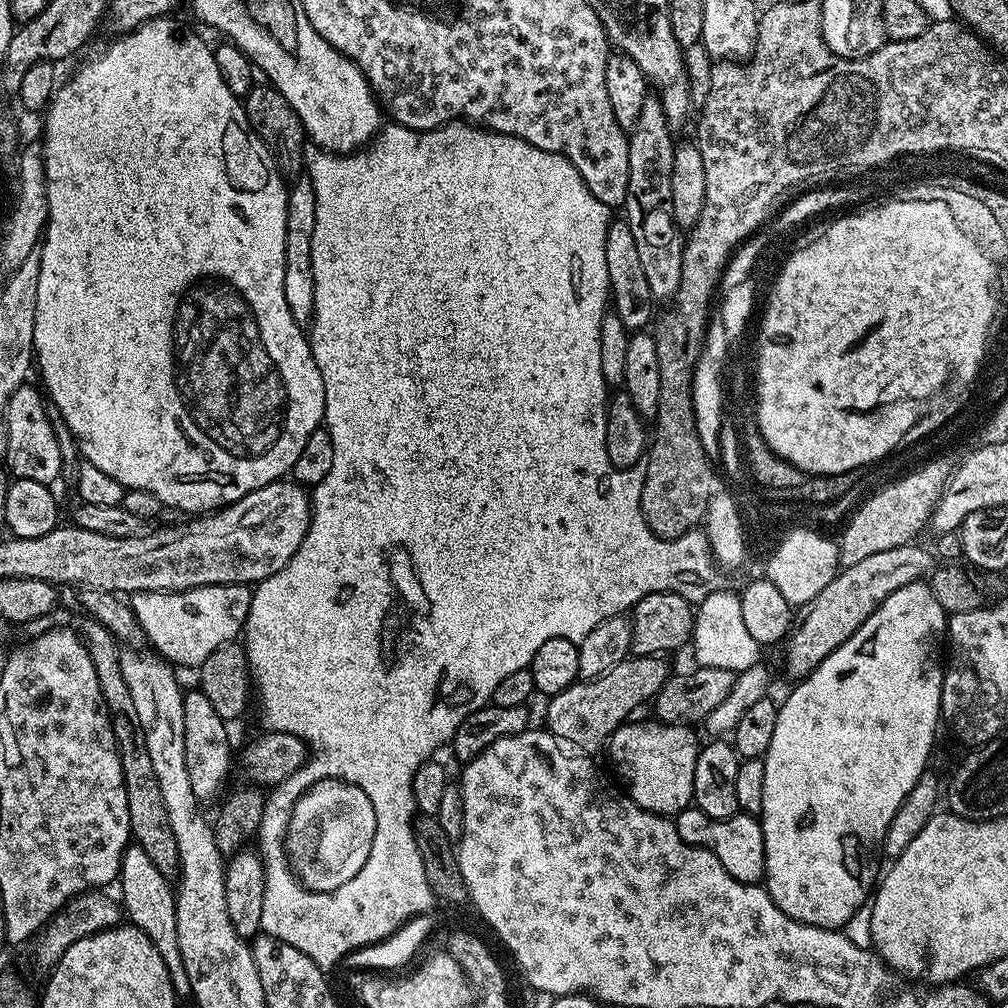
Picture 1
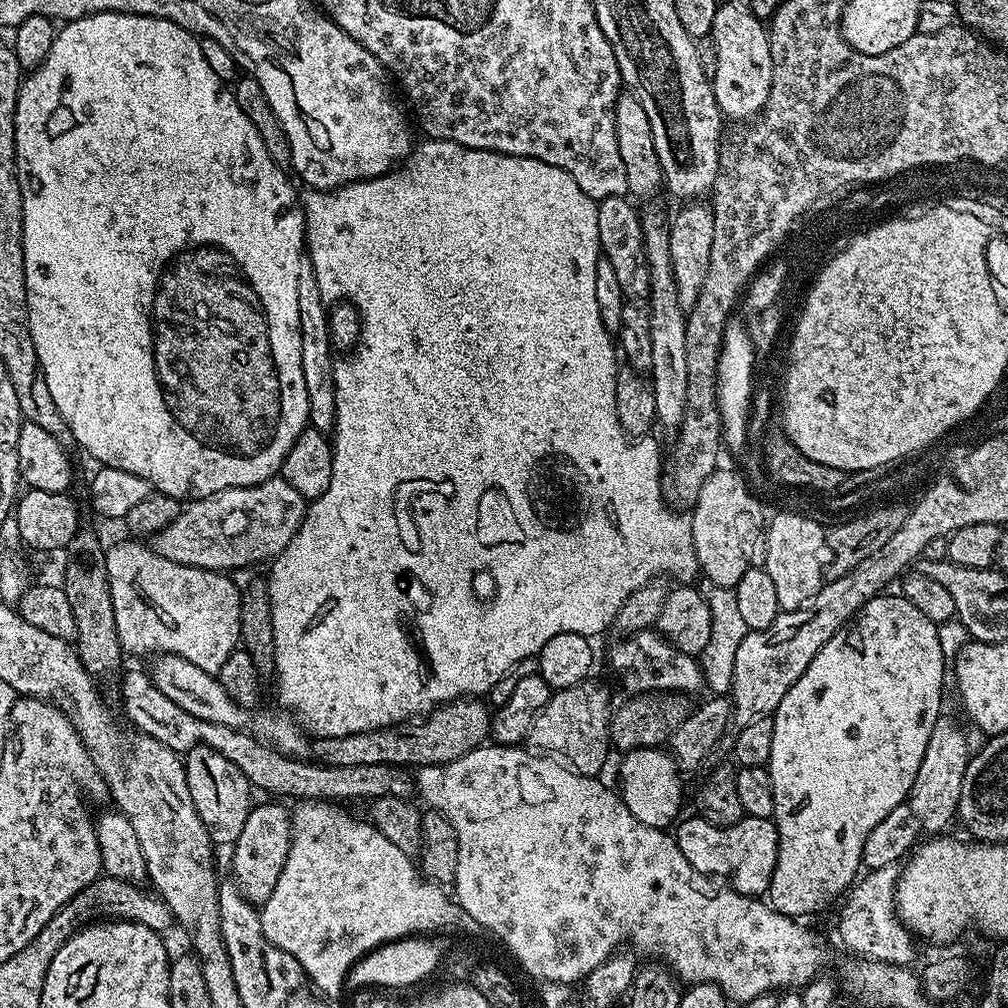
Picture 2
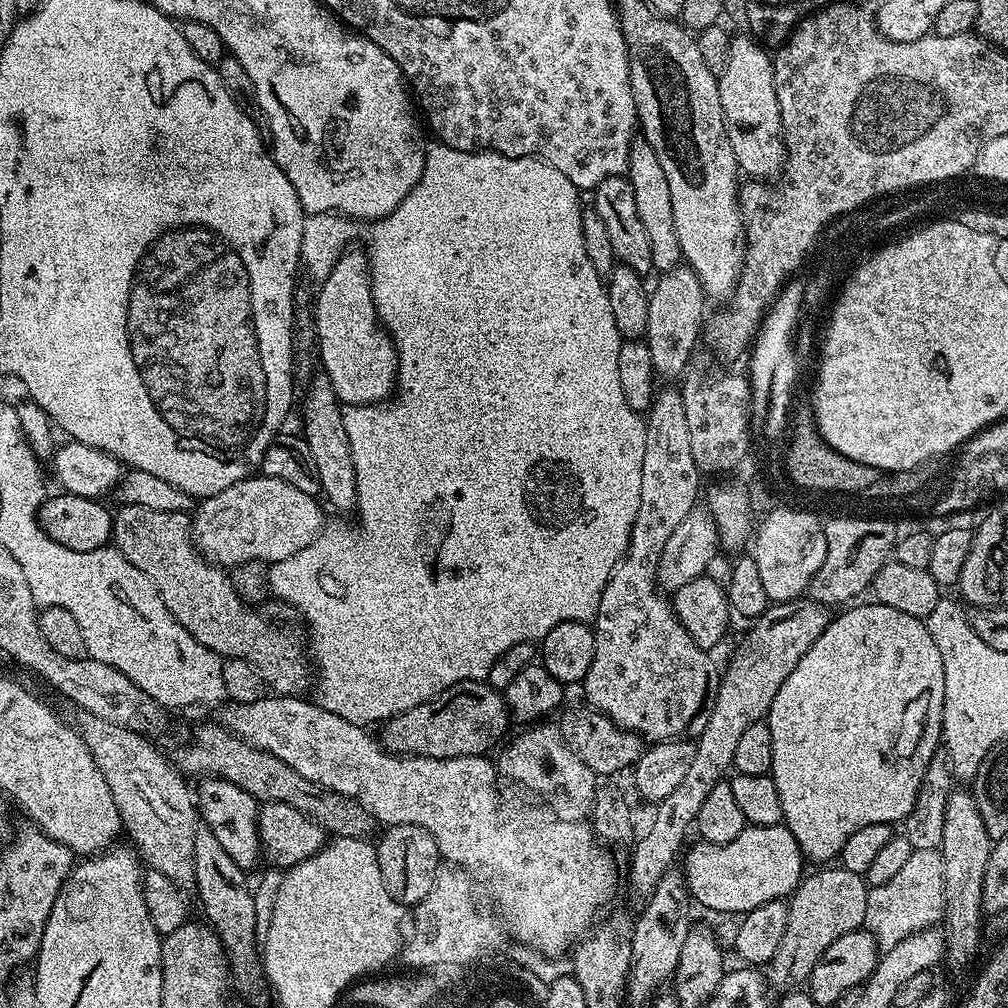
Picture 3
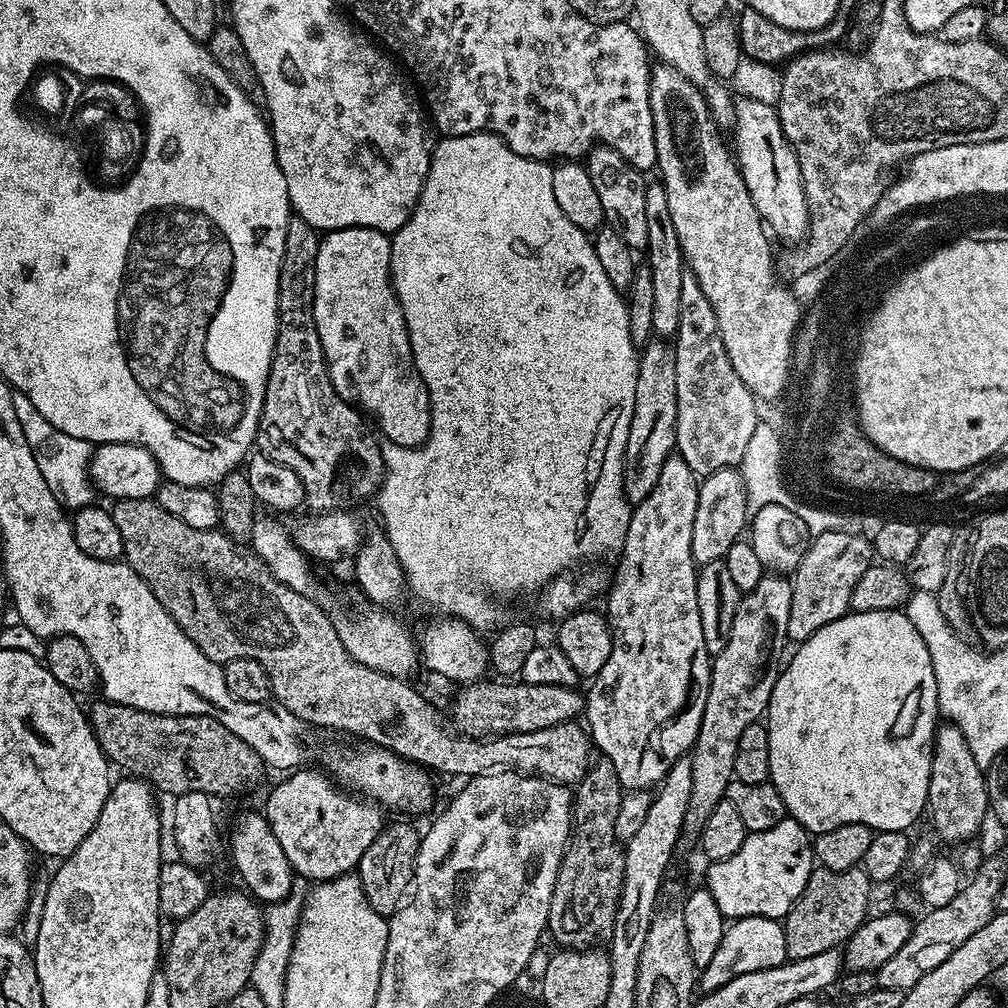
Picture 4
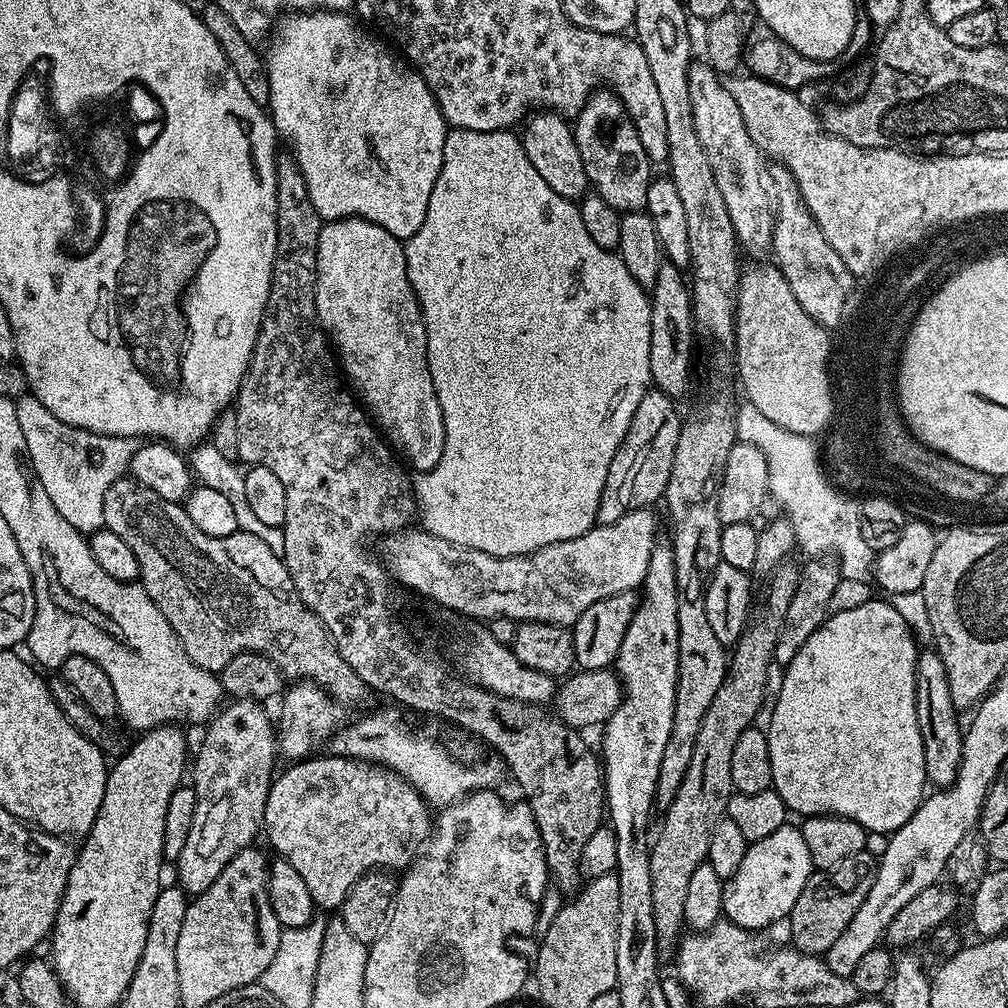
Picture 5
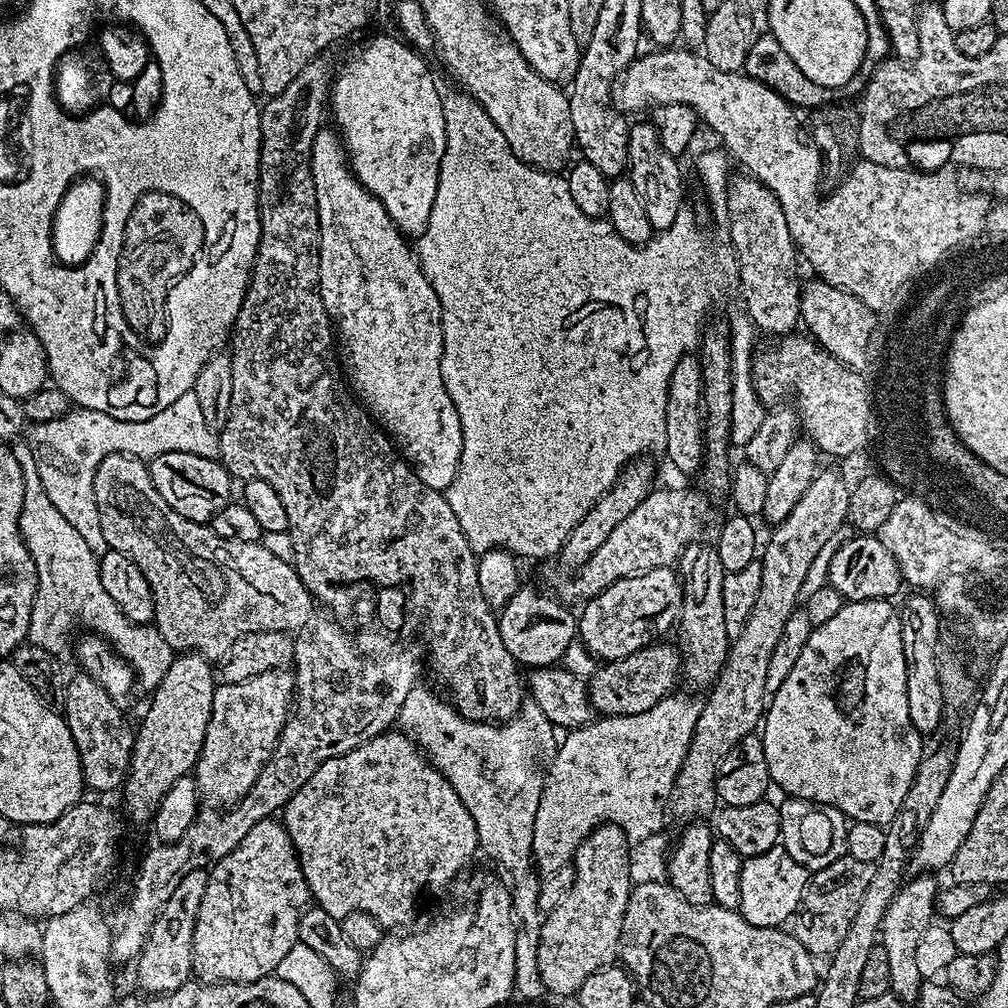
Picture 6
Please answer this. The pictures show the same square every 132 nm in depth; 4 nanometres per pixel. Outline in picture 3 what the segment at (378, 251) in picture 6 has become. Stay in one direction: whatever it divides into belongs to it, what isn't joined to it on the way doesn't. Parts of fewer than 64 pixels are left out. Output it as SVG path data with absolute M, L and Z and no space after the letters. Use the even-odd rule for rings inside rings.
M345 250L334 262L330 274L319 285L320 293L314 296L316 308L316 344L320 347L320 364L323 375L330 378L334 394L341 405L379 404L387 401L397 391L396 343L381 324L372 293L372 273L368 270L368 257L363 251Z

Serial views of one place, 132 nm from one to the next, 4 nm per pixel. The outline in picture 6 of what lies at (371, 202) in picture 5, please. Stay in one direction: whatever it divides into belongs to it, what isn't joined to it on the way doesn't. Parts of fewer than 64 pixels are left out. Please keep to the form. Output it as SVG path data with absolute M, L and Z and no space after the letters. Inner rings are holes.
M399 35L376 36L369 42L368 48L364 48L353 60L348 60L344 64L344 69L337 71L334 76L334 83L330 93L330 112L336 115L334 121L338 129L338 135L343 143L344 151L348 153L348 163L352 169L353 176L358 183L365 188L382 206L386 206L386 214L395 222L397 228L404 233L405 237L418 238L430 226L430 210L434 210L434 194L438 194L438 174L442 166L442 158L446 150L446 118L442 110L442 88L436 85L436 80L432 77L432 72L428 69L428 64L423 60L421 53L413 48L411 44L405 42Z

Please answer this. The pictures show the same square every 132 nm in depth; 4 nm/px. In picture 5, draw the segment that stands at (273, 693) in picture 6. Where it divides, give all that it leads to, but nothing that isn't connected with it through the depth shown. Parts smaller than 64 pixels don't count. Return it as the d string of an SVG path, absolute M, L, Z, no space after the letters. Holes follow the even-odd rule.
M232 700L225 703L203 729L204 741L200 749L195 749L194 763L190 768L190 787L196 791L194 806L194 822L190 826L190 834L186 838L186 846L182 846L180 855L175 857L176 876L179 887L195 898L204 893L214 878L226 870L226 862L234 858L242 849L251 847L256 836L259 837L264 823L266 798L274 779L272 767L278 761L278 736L274 731L274 720L268 717L263 703L254 700Z

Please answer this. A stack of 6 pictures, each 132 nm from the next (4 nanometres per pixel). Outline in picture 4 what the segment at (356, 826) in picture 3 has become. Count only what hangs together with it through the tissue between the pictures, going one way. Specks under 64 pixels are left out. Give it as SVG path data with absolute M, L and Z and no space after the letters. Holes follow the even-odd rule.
M97 698L92 708L87 709L88 720L92 723L94 734L98 738L98 746L103 750L113 765L125 768L125 773L146 777L157 793L165 792L168 798L182 794L201 792L213 798L228 796L235 788L252 786L264 771L263 760L246 742L238 738L238 734L230 734L222 722L209 716L171 716L170 714L154 714L146 710L138 710L134 706L122 706L113 700Z

